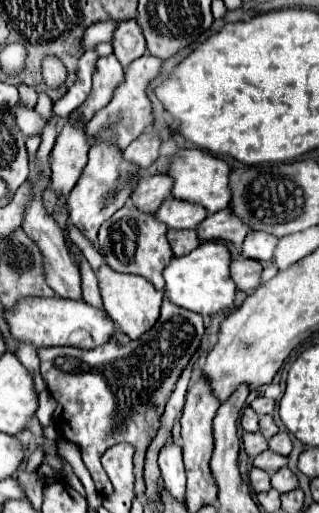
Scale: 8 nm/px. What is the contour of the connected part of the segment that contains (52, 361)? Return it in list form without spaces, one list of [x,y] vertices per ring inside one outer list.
[[[164,299],[156,325],[136,341],[130,341],[122,333],[122,337],[116,335],[94,349],[38,349],[42,379],[56,403],[62,407],[62,419],[72,429],[72,437],[66,439],[80,447],[82,461],[88,467],[100,497],[108,497],[114,491],[100,465],[100,457],[104,447],[112,447],[122,441],[134,445],[134,493],[136,497],[144,495],[144,453],[158,431],[160,415],[164,413],[164,405],[172,395],[176,381],[200,347],[202,335],[202,315],[176,307]]]

